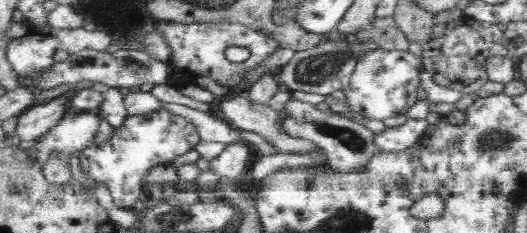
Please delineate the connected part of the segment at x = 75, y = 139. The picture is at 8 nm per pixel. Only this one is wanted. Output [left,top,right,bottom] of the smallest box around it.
[31,113,99,162]

